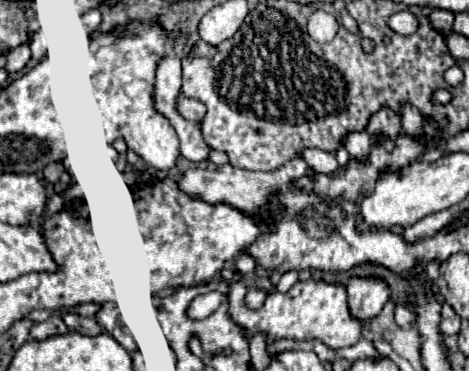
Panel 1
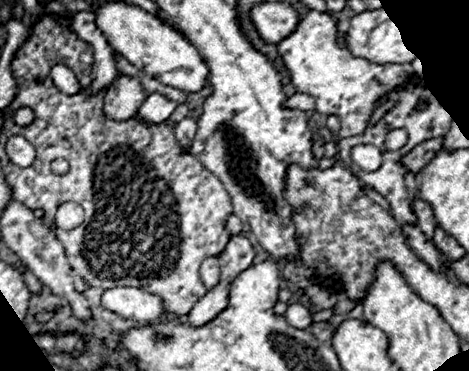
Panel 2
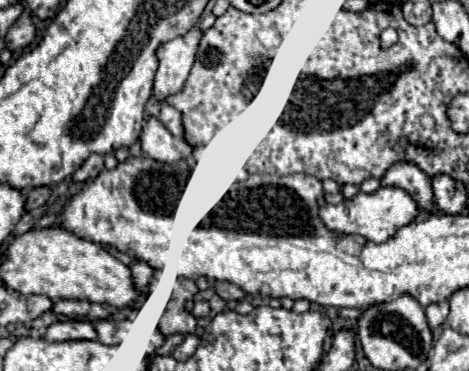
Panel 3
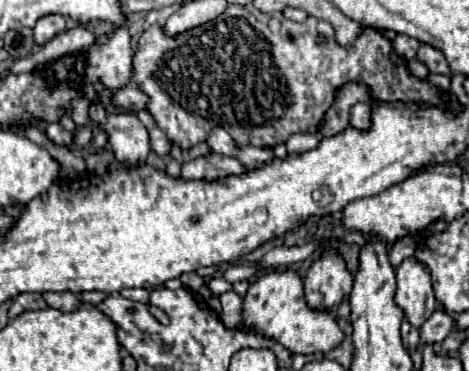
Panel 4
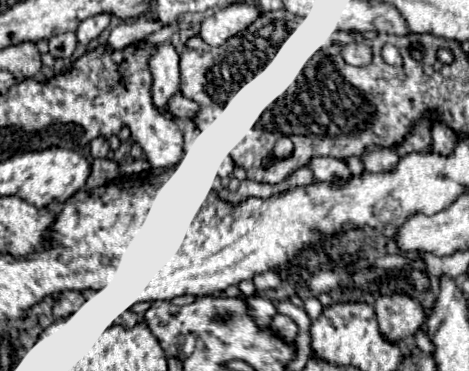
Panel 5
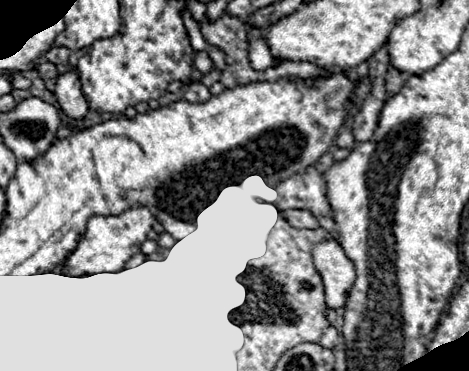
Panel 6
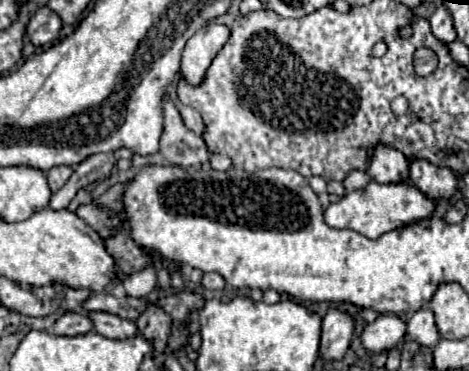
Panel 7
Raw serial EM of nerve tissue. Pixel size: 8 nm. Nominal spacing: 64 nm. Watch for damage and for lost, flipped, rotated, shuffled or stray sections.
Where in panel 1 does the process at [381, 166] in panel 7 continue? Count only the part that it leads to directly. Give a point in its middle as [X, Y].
[387, 121]

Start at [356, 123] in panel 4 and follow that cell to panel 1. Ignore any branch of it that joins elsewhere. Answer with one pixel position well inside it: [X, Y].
[411, 120]

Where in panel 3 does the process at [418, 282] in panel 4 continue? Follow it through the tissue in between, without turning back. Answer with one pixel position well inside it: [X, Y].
[468, 316]

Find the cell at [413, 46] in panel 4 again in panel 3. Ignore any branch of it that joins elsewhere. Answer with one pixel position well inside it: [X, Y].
[453, 24]

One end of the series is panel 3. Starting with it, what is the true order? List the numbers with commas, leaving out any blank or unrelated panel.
3, 6, 7, 2, 1, 5, 4

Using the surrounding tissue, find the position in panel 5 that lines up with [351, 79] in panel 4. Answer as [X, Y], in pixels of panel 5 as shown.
[428, 93]

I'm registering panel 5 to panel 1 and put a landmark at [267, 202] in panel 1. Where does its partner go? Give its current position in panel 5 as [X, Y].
[273, 221]

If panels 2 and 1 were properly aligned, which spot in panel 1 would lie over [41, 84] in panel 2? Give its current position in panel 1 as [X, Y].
[449, 77]

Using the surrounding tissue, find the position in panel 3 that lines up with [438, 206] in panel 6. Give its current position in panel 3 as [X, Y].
[61, 60]

